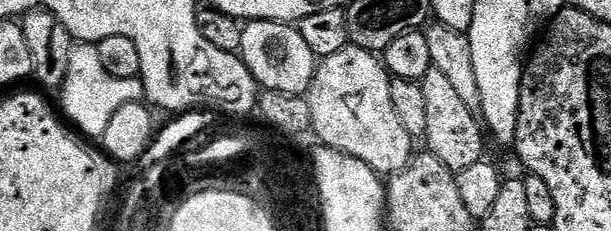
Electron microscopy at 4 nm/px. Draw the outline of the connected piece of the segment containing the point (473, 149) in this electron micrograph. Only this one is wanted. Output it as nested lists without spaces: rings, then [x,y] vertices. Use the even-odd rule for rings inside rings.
[[[433,68],[425,72],[421,85],[425,92],[426,149],[436,154],[449,169],[456,172],[484,161],[486,154],[483,153],[487,150],[488,142],[485,137],[484,123],[477,117],[473,107],[465,104],[465,100],[461,100],[461,95],[457,93],[457,88],[453,88],[449,76]],[[483,134],[485,139],[483,139]]]

